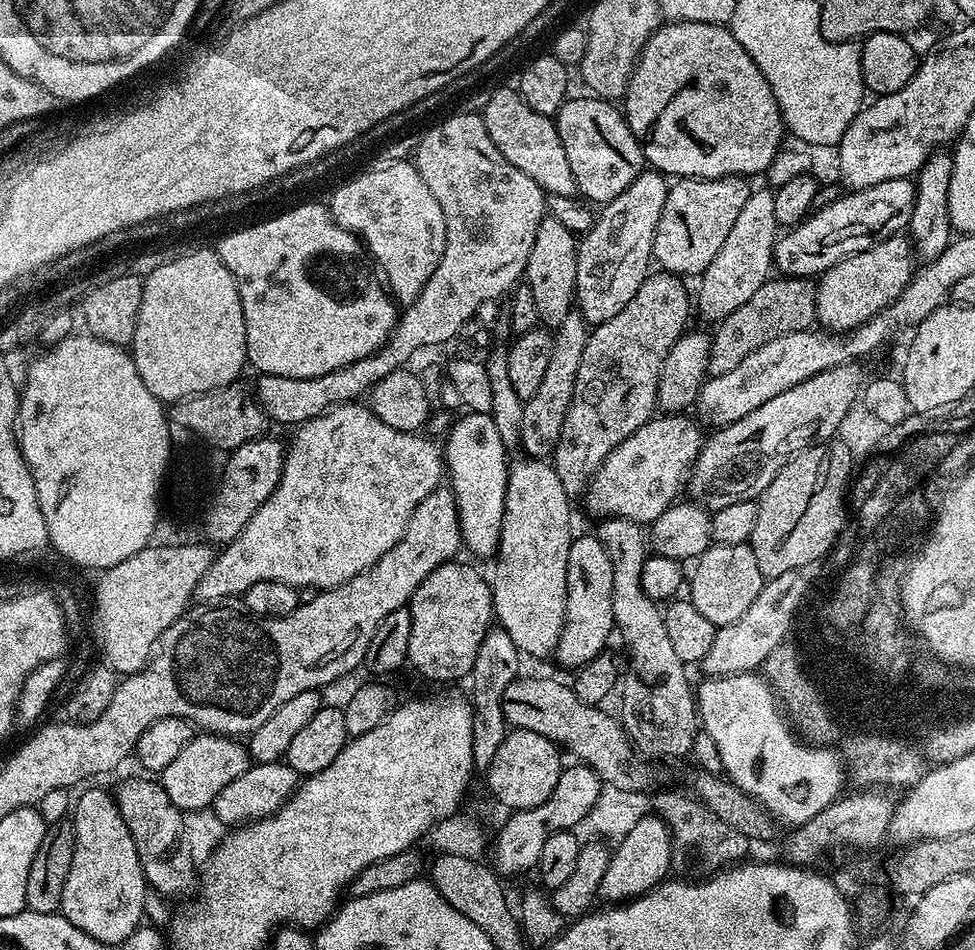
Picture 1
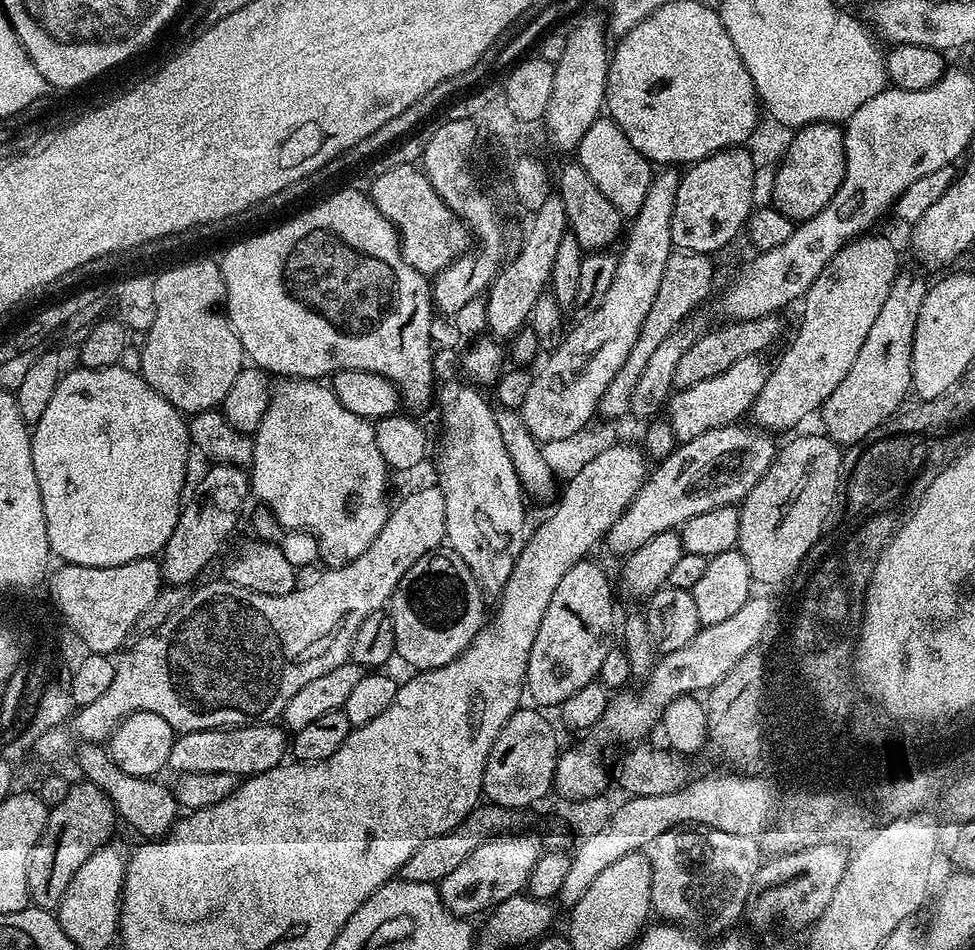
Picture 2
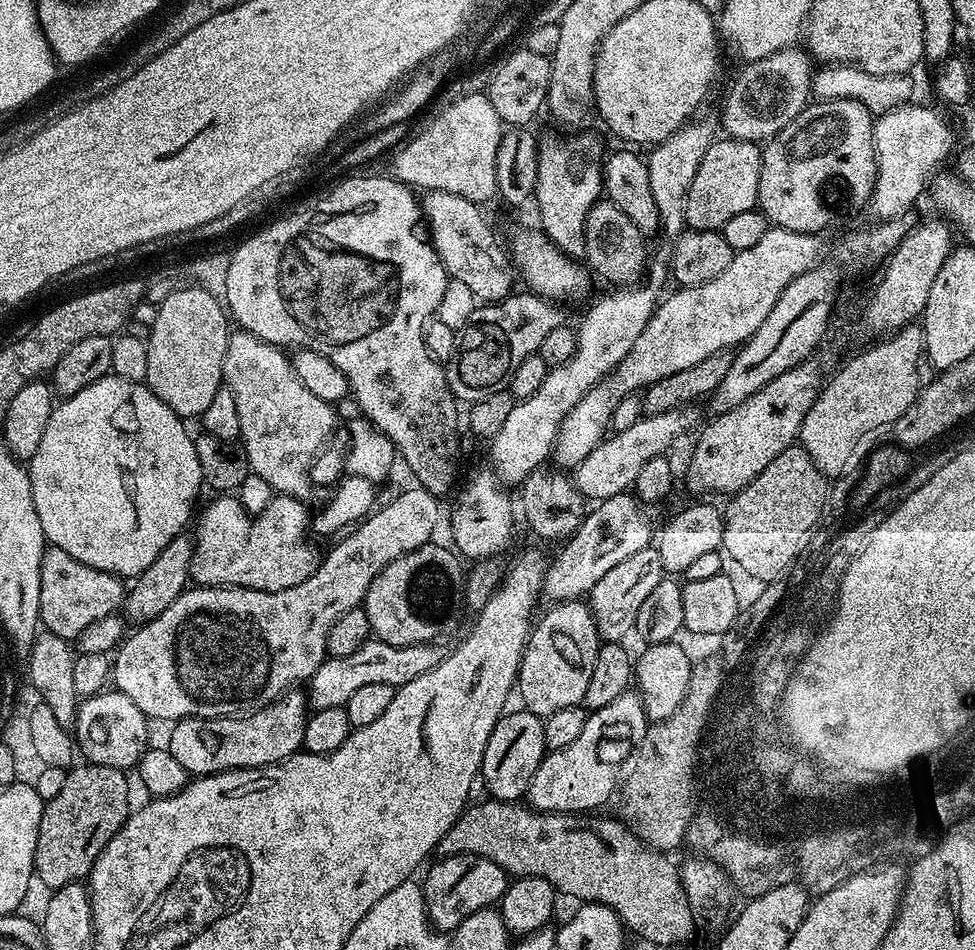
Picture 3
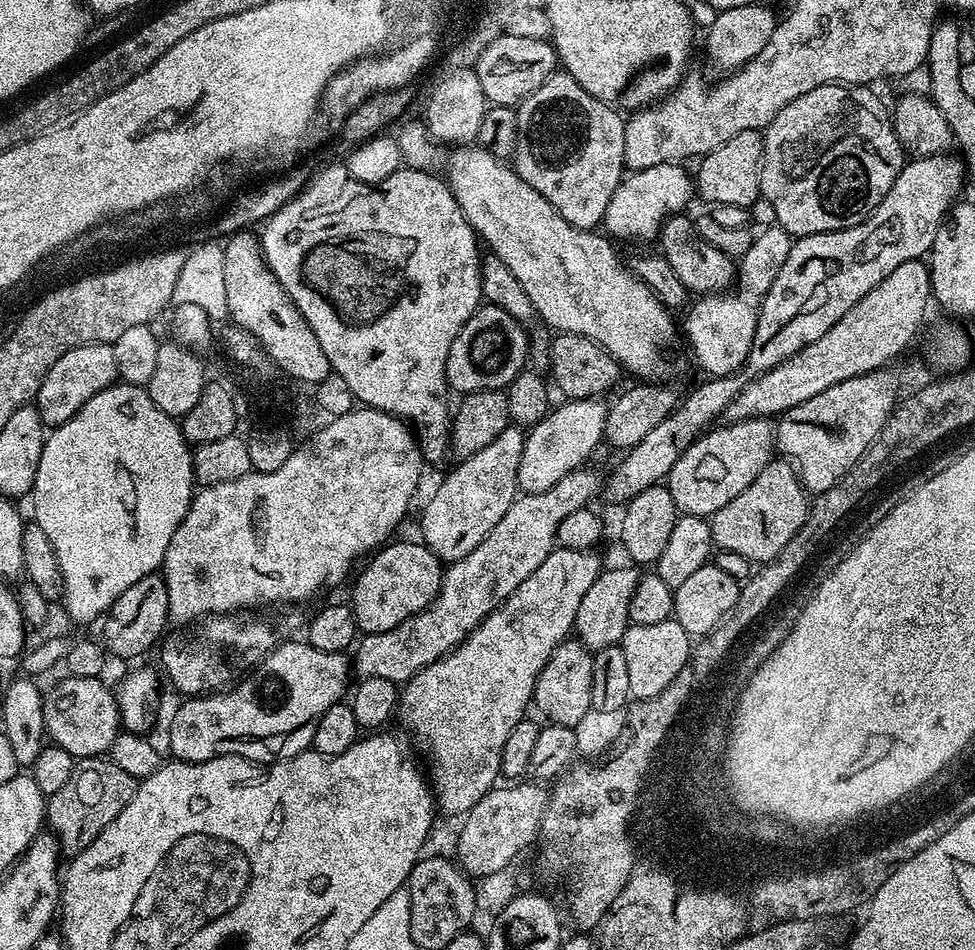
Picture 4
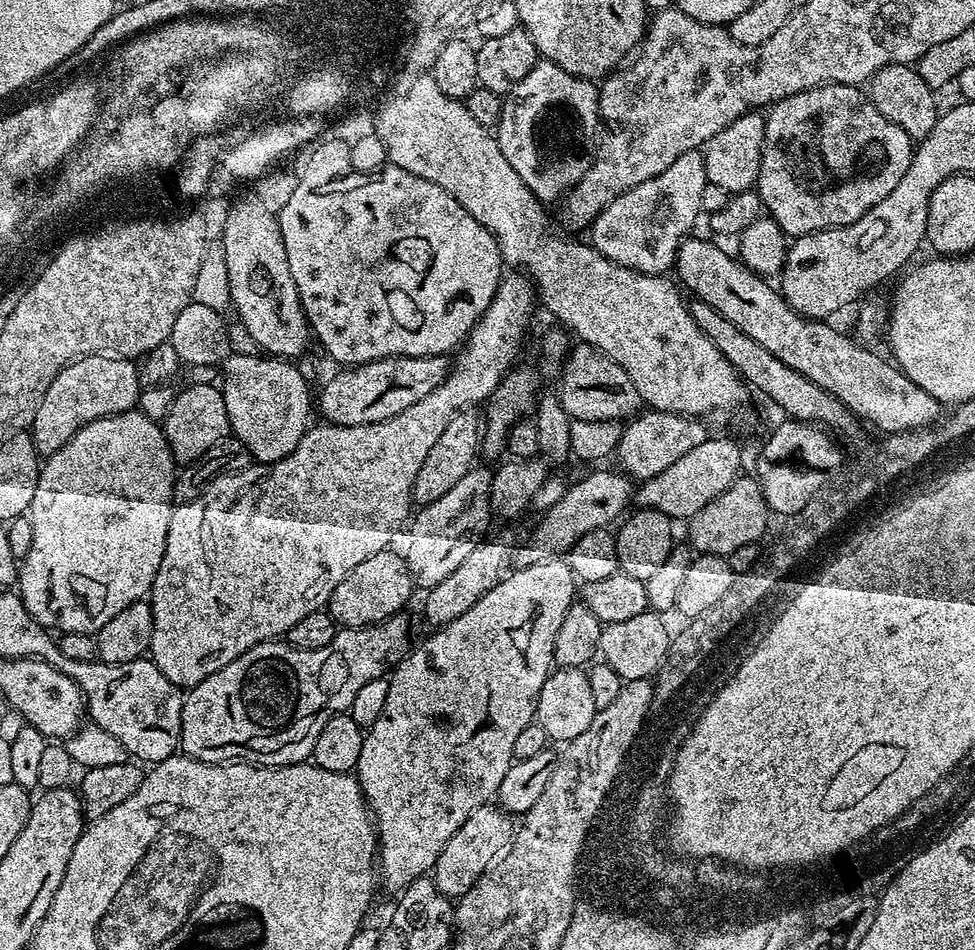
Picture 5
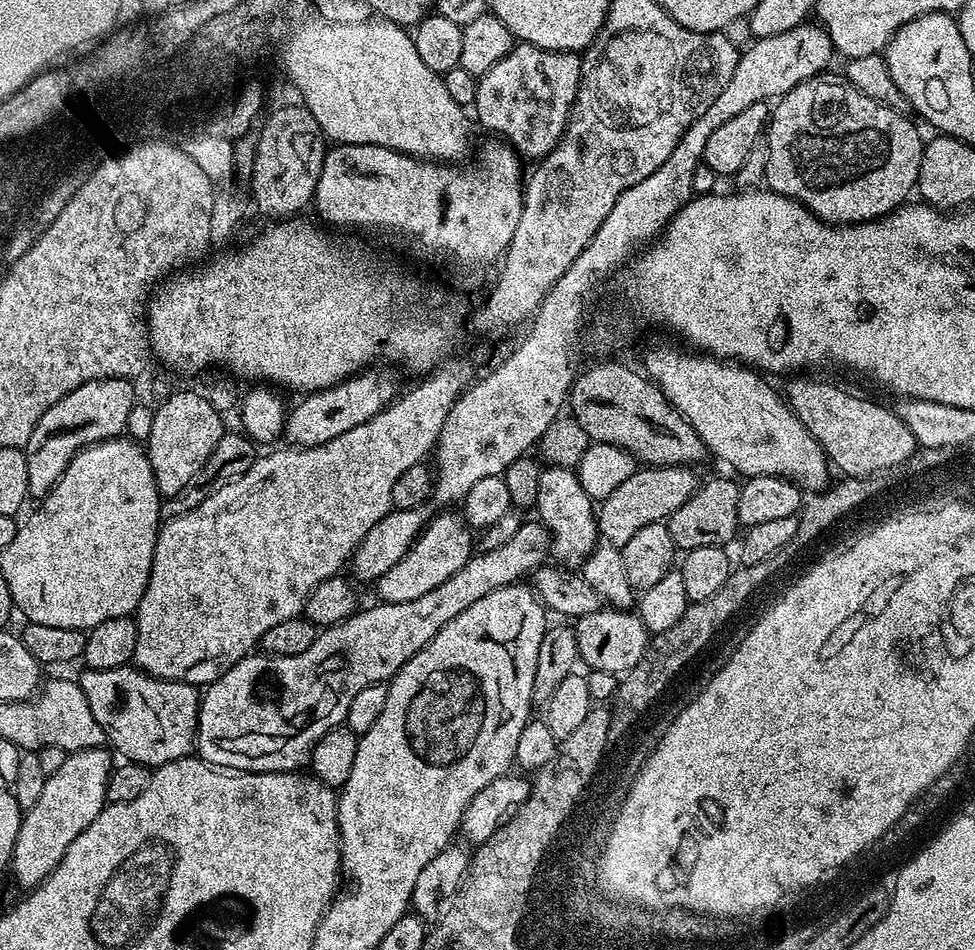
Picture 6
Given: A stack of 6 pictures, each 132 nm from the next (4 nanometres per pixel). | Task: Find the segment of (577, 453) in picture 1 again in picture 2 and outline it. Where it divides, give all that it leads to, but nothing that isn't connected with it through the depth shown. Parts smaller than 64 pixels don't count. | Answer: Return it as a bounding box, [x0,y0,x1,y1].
[599,251,716,418]

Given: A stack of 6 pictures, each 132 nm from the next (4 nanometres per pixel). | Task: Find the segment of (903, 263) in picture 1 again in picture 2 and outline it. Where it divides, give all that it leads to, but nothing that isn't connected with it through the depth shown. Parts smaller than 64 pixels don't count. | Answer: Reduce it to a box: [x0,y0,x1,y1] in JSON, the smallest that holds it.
[750,234,902,434]

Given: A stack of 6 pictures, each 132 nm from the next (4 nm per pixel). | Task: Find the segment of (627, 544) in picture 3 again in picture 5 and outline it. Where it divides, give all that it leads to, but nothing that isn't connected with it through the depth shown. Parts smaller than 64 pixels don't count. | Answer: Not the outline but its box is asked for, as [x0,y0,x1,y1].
[354,558,578,890]

